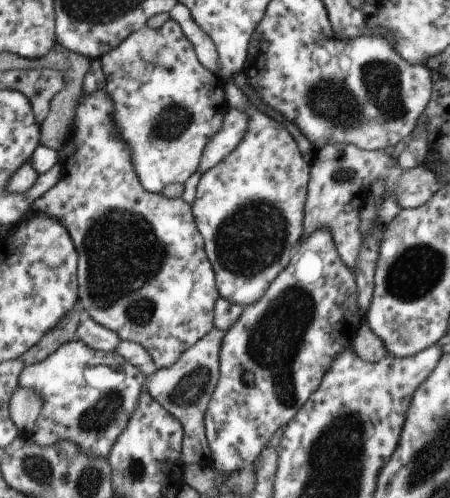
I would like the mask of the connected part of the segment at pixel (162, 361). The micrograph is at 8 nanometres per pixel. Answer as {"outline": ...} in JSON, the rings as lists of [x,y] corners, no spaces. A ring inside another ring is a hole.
{"outline":[[[98,88],[89,94],[84,94],[84,91],[82,91],[75,109],[72,131],[70,131],[65,140],[65,143],[69,140],[73,144],[73,154],[70,154],[61,163],[63,168],[57,182],[49,190],[46,190],[44,195],[41,195],[31,203],[26,215],[22,219],[29,220],[39,214],[45,214],[59,220],[69,231],[69,234],[73,236],[77,250],[80,252],[79,286],[81,287],[81,307],[84,310],[85,316],[92,318],[110,331],[115,331],[121,340],[128,340],[129,342],[143,345],[148,350],[155,366],[159,370],[160,368],[169,368],[171,365],[174,365],[180,359],[184,350],[192,347],[215,327],[213,322],[214,306],[216,300],[221,295],[215,282],[212,264],[206,255],[202,234],[198,231],[194,221],[191,205],[186,203],[181,197],[169,198],[164,194],[149,192],[145,187],[142,187],[139,175],[135,172],[135,167],[133,166],[131,147],[126,140],[119,138],[114,113],[115,105],[113,99],[104,88]]]}

